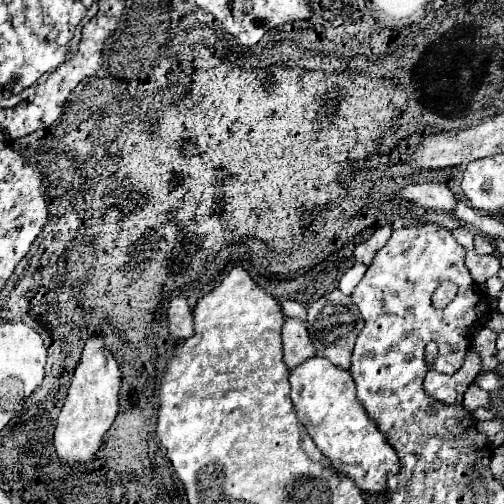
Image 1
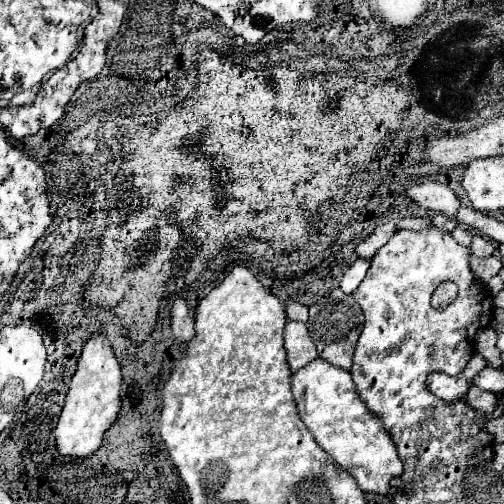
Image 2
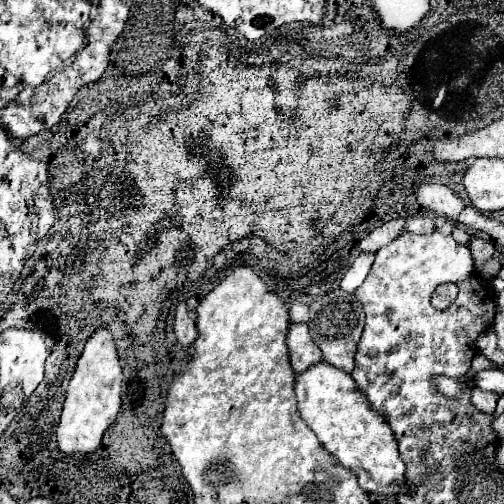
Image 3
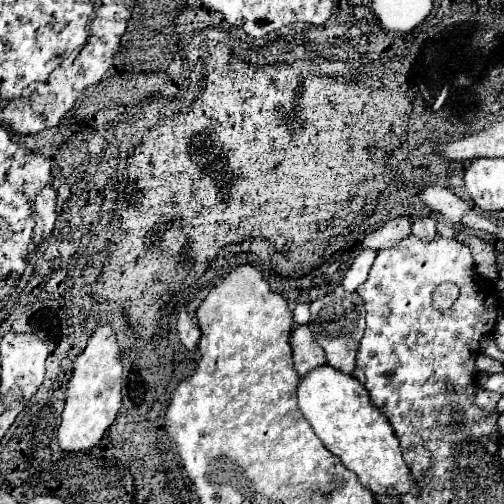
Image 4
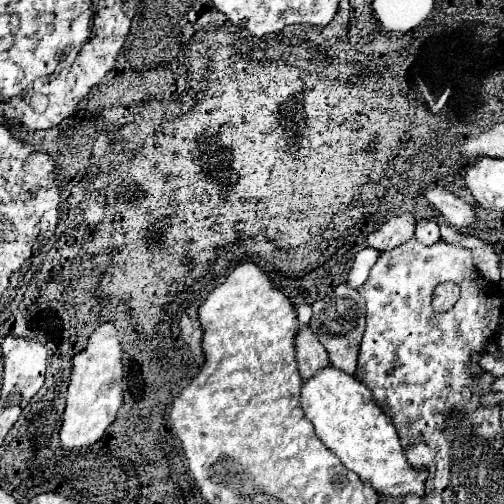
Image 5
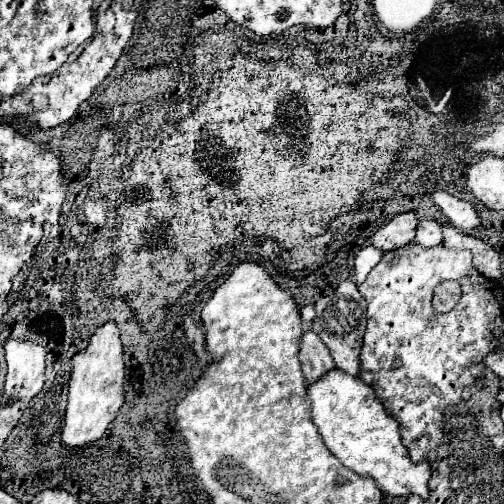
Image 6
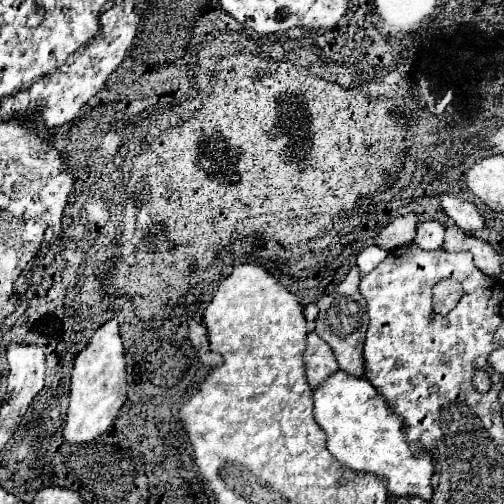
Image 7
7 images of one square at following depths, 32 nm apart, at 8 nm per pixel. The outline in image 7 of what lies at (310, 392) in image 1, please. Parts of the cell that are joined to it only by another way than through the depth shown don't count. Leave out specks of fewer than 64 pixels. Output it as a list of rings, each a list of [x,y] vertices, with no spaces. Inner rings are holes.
[[[342,370],[330,374],[320,386],[312,390],[314,420],[326,434],[326,446],[332,456],[346,468],[356,472],[370,472],[386,482],[392,496],[420,496],[430,500],[434,464],[428,452],[414,456],[402,434],[402,420],[384,404],[384,398],[364,378],[350,376]]]

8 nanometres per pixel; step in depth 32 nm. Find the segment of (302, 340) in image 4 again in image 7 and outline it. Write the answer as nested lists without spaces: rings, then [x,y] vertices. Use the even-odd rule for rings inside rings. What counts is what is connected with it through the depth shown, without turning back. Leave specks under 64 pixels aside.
[[[308,332],[306,350],[304,350],[302,358],[304,358],[304,368],[306,368],[306,378],[312,388],[316,384],[320,384],[320,380],[326,380],[332,372],[338,370],[332,350],[328,348],[328,344],[324,340],[320,340],[320,336],[316,332]]]

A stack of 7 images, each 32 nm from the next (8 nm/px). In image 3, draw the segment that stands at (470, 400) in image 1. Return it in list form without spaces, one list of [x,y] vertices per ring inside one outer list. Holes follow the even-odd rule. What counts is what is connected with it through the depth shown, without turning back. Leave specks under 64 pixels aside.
[[[472,388],[470,398],[472,398],[472,404],[474,404],[480,412],[492,414],[500,396],[494,394],[494,392],[484,392],[484,390],[480,390],[480,388]]]

